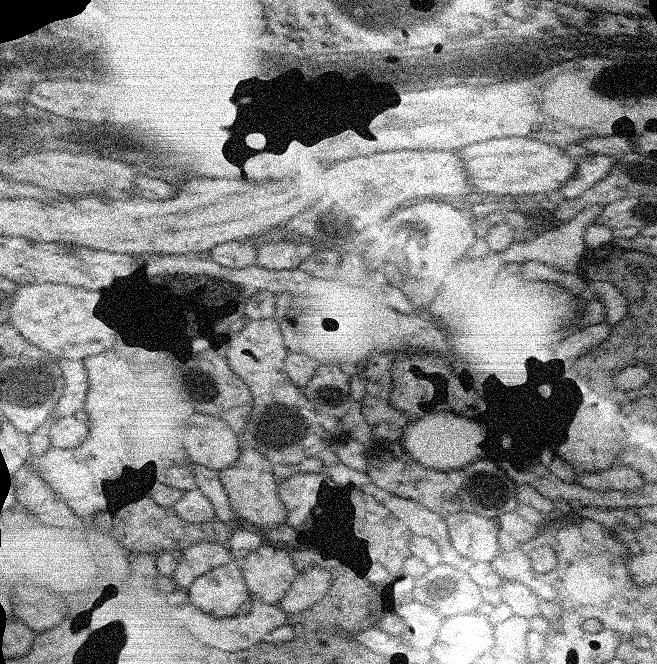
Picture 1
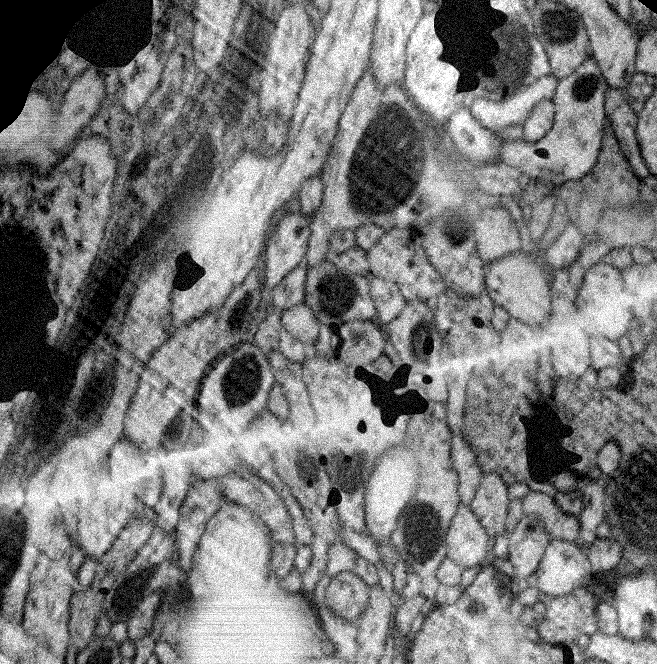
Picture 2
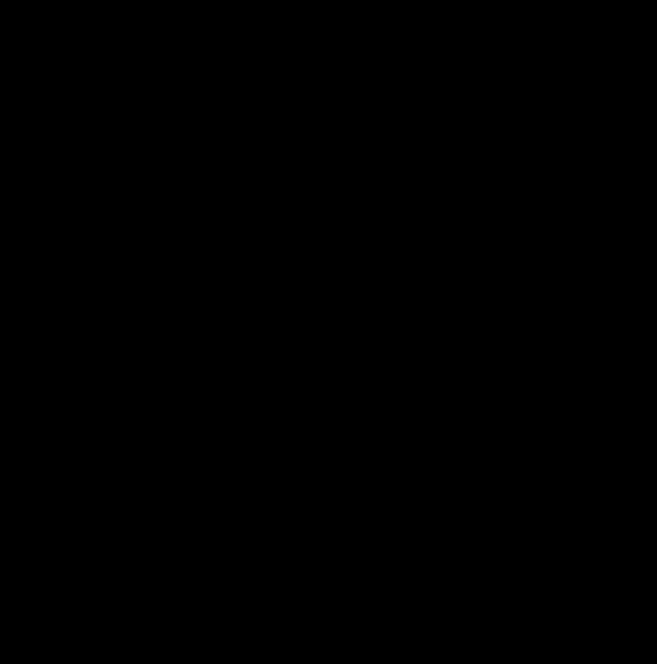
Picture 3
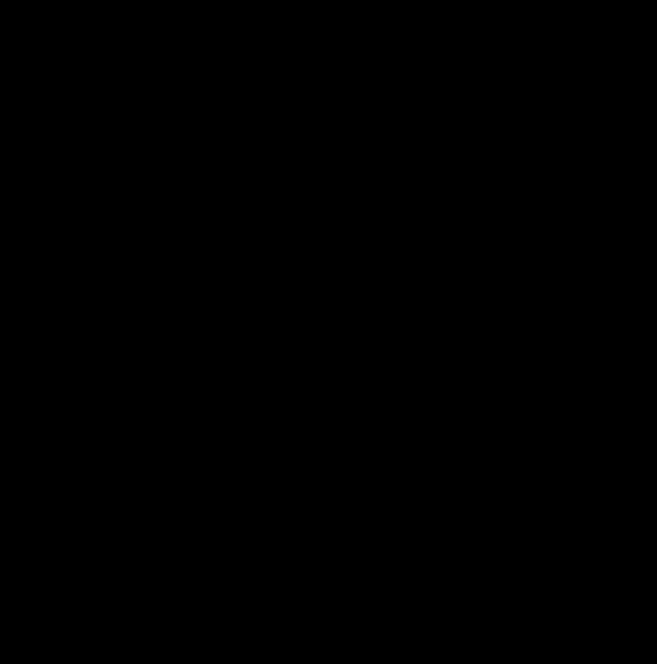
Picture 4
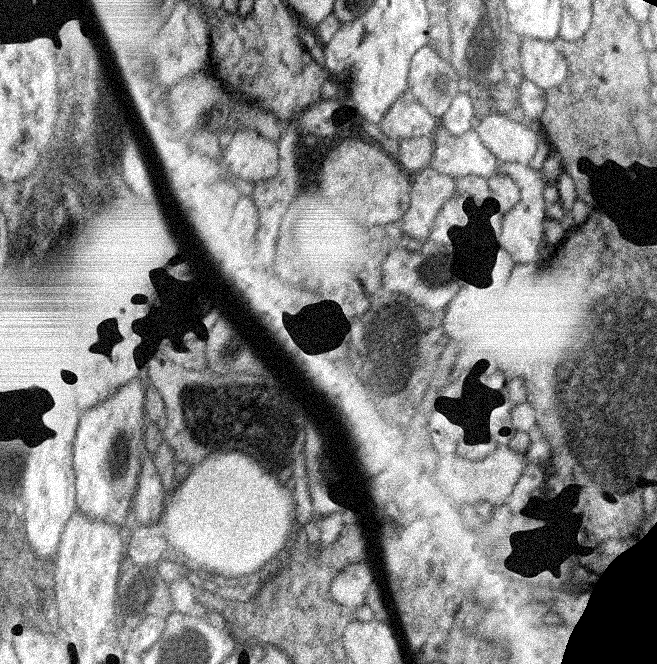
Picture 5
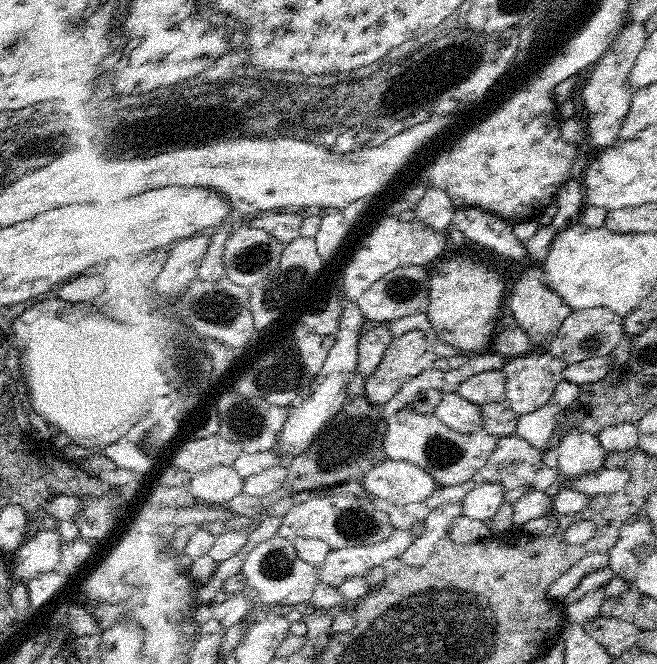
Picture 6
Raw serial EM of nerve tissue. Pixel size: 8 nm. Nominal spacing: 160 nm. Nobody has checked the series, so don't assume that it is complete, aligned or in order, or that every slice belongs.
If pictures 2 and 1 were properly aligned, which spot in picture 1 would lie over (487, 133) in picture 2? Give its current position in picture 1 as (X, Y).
(106, 389)

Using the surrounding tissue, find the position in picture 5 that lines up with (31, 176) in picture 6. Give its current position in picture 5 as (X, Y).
(29, 469)

